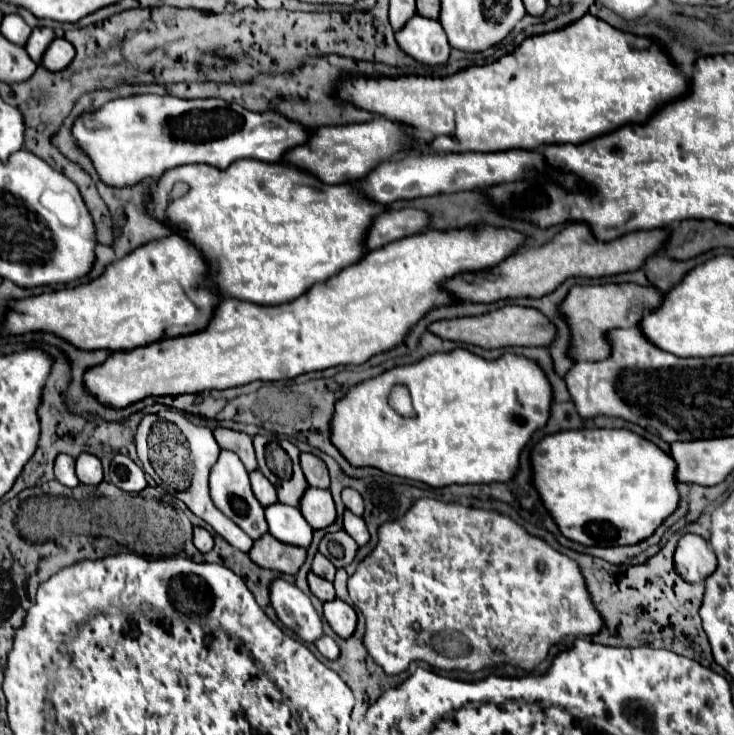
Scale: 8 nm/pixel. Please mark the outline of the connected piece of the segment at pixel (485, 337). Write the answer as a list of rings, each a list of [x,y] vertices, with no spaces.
[[[504,306],[504,308],[498,308],[484,316],[432,322],[428,326],[428,330],[432,334],[436,334],[438,338],[474,344],[474,346],[480,346],[486,350],[506,348],[506,346],[548,346],[556,334],[554,326],[548,322],[546,316],[542,316],[542,312],[532,310],[532,308],[522,308],[522,306]]]

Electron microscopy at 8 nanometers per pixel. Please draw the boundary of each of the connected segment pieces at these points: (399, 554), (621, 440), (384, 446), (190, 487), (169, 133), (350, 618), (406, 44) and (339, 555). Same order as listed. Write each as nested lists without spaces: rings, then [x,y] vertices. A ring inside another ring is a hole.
[[[422,498],[408,510],[408,514],[404,518],[400,518],[396,522],[386,522],[386,524],[380,526],[378,544],[380,546],[368,558],[364,558],[360,562],[358,570],[348,580],[348,592],[350,592],[352,602],[362,610],[362,614],[366,618],[364,646],[366,646],[368,654],[374,658],[374,662],[380,664],[384,668],[384,672],[390,674],[390,676],[404,672],[410,666],[412,660],[426,662],[426,664],[440,668],[440,670],[460,668],[460,670],[466,670],[466,672],[478,672],[482,668],[490,668],[490,666],[498,666],[498,664],[514,664],[514,666],[520,666],[524,670],[532,670],[548,656],[550,646],[554,646],[560,638],[564,638],[564,636],[590,636],[590,634],[596,634],[602,628],[600,614],[592,608],[592,602],[590,602],[590,596],[584,588],[584,578],[580,576],[578,564],[574,560],[570,560],[568,556],[562,556],[556,550],[552,550],[540,538],[530,536],[514,520],[510,520],[508,516],[502,516],[498,512],[466,508],[466,506],[456,504],[456,502],[444,504],[444,502],[438,502],[438,500],[432,500],[432,498]]]
[[[580,428],[544,436],[530,452],[532,486],[562,536],[582,546],[638,544],[678,506],[672,456],[630,430]]]
[[[456,348],[448,354],[430,354],[414,364],[404,364],[404,366],[394,366],[386,372],[382,372],[380,376],[376,378],[370,378],[370,380],[364,380],[360,384],[356,384],[354,388],[350,388],[334,406],[334,414],[332,414],[332,420],[330,420],[330,442],[338,448],[338,452],[354,466],[354,468],[378,468],[386,474],[392,474],[392,476],[400,476],[400,478],[408,478],[408,480],[418,480],[418,482],[424,482],[432,488],[442,488],[442,486],[450,486],[450,484],[490,484],[490,482],[508,482],[514,472],[518,470],[518,458],[520,458],[520,452],[522,448],[526,446],[526,442],[530,440],[530,436],[542,428],[546,422],[548,422],[548,414],[550,414],[550,402],[552,402],[552,388],[550,388],[550,382],[544,378],[540,366],[524,356],[516,356],[516,354],[504,354],[502,358],[498,360],[484,360],[476,354],[470,354],[468,350],[464,348]],[[394,384],[404,384],[408,386],[410,390],[410,398],[412,398],[412,406],[414,406],[414,412],[416,416],[414,418],[400,418],[390,406],[388,406],[388,392]]]
[[[162,410],[160,414],[148,414],[142,418],[136,432],[136,450],[142,462],[142,468],[152,478],[158,478],[174,490],[174,496],[182,500],[198,518],[208,522],[228,544],[242,552],[250,552],[252,538],[246,536],[232,520],[228,520],[212,502],[208,492],[208,476],[212,466],[220,456],[220,446],[216,444],[212,430],[206,426],[196,426],[186,420],[182,412]]]
[[[156,94],[116,98],[98,110],[84,112],[74,120],[72,126],[74,142],[92,160],[98,178],[112,188],[134,186],[146,178],[158,178],[168,168],[176,168],[184,164],[208,164],[224,170],[228,168],[228,164],[240,158],[280,162],[284,152],[304,142],[308,134],[310,132],[304,132],[304,128],[296,128],[296,124],[288,124],[288,120],[276,116],[274,112],[264,112],[264,114],[246,112],[246,108],[242,108],[240,104],[230,104],[220,98],[182,100],[174,96],[156,96]]]
[[[338,598],[324,604],[324,618],[332,626],[332,630],[342,638],[350,638],[356,630],[356,622],[358,622],[352,606]]]
[[[418,14],[396,32],[396,40],[406,54],[424,64],[444,64],[450,54],[450,44],[440,22]]]
[[[334,532],[334,534],[326,534],[320,542],[320,552],[336,566],[336,568],[344,568],[348,564],[352,564],[356,552],[358,552],[358,544],[344,532]]]

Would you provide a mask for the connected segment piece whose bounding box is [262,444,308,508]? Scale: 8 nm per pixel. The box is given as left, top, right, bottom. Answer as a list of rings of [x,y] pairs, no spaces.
[[[290,444],[290,458],[292,458],[292,464],[294,464],[294,474],[290,480],[278,480],[272,476],[270,470],[266,470],[266,466],[262,468],[262,472],[272,478],[274,486],[276,486],[276,492],[278,492],[278,500],[282,504],[288,504],[288,506],[296,506],[300,504],[300,498],[304,496],[306,488],[308,488],[308,482],[304,480],[304,474],[302,474],[302,468],[300,468],[300,450],[296,446]]]

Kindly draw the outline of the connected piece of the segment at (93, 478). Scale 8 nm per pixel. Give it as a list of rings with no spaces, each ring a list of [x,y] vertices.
[[[84,454],[76,460],[76,476],[82,484],[100,484],[102,482],[102,464],[96,456]]]

